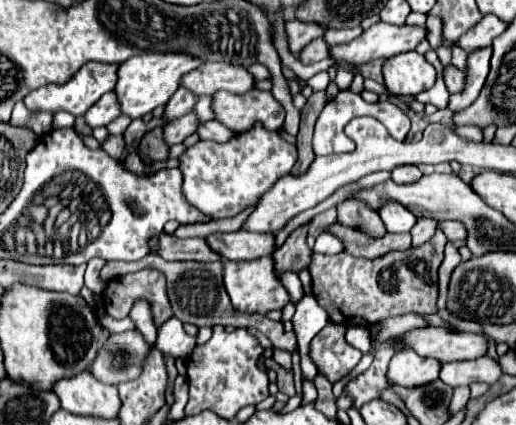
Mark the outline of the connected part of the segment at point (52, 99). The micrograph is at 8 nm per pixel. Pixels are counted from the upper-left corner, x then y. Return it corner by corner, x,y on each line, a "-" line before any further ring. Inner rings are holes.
86,62
66,84
56,84
56,86
42,86
34,92
30,92
24,98
24,104
28,106
28,110
38,110
38,112
52,112
56,114
58,110
66,110
74,116
84,116
86,110
90,106
94,106
102,94
112,92
116,86
116,70
118,64
100,64
100,62

